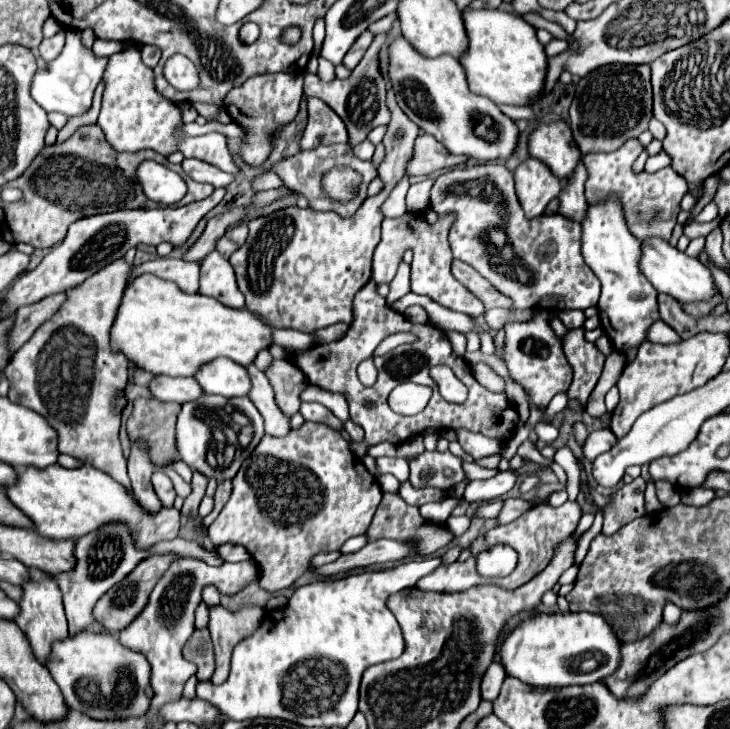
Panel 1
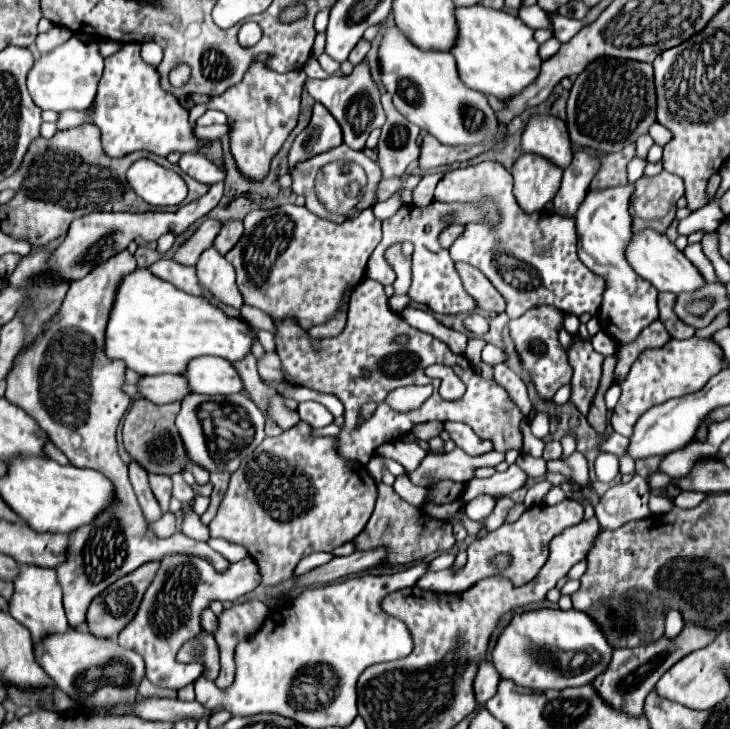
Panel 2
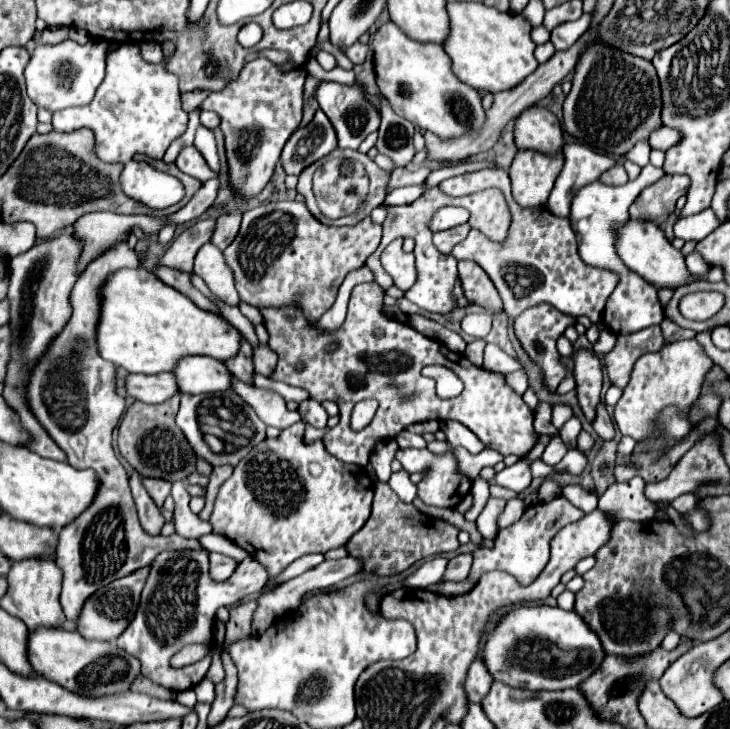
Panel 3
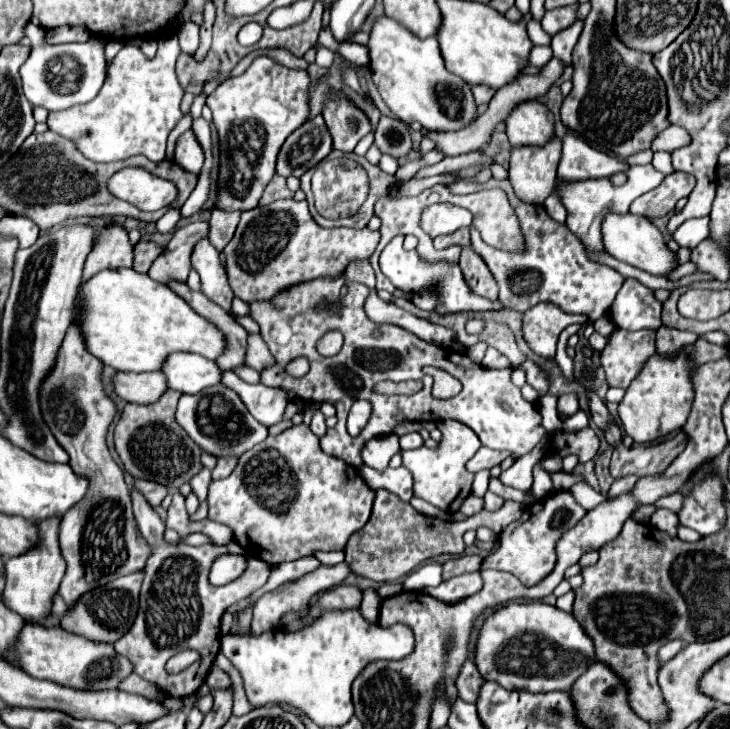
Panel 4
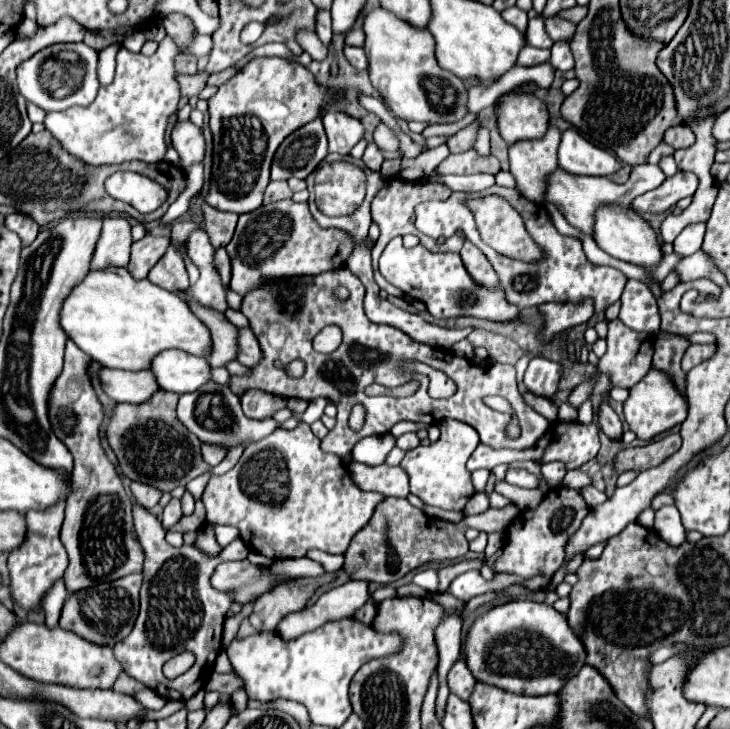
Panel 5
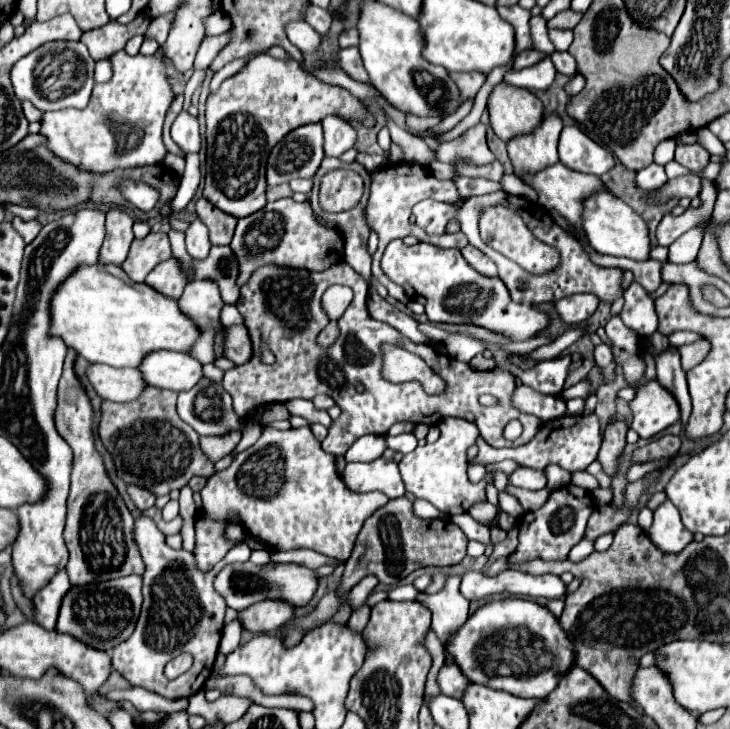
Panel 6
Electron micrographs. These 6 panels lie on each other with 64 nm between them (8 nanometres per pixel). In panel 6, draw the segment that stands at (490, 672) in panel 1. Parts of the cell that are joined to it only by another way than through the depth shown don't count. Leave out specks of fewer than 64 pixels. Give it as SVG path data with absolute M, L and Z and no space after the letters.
M454 664L442 666L442 670L438 674L438 684L440 684L442 694L450 694L454 698L460 698L464 694L464 688L468 688L466 676Z

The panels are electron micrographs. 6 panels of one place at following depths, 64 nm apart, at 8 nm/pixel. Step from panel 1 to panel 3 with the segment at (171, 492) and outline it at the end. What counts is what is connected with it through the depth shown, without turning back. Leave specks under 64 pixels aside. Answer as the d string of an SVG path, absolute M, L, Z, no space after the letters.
M144 478L144 486L146 486L148 494L152 496L152 500L156 502L156 506L158 506L158 508L162 508L162 506L164 506L164 500L166 500L166 498L168 498L168 494L170 494L172 484L170 484L170 482L166 482L166 480Z

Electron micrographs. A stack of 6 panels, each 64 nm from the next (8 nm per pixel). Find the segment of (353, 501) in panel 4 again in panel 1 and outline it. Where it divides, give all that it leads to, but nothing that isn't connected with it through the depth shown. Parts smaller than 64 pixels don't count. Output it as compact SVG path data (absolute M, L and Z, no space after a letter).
M306 422L290 436L264 436L254 448L252 456L244 460L242 468L232 480L232 496L222 508L220 516L210 524L208 536L214 546L226 542L242 544L260 566L260 586L266 592L290 588L304 572L310 570L310 560L320 552L338 550L348 538L364 534L380 506L382 488L378 480L352 454L348 440L334 428L322 422Z

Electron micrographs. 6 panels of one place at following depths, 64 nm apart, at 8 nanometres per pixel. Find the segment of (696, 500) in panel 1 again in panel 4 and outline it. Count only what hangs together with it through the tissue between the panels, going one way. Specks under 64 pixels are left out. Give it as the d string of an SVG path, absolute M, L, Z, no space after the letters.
M676 492L672 496L664 496L656 502L656 508L666 508L666 510L672 510L672 512L680 512L682 508L682 500L684 500L684 494Z

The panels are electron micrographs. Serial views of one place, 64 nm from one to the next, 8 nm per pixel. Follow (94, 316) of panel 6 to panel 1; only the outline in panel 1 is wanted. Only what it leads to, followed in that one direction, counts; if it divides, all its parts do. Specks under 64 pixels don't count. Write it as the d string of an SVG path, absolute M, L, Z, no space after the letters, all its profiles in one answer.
M142 274L128 284L124 290L124 298L112 326L112 348L124 352L138 368L148 370L156 376L194 376L200 364L208 364L208 360L216 360L220 356L230 358L242 366L248 366L256 360L258 352L268 350L272 344L272 328L264 324L260 316L250 312L248 308L228 308L218 300L212 300L204 294L188 294L182 292L176 284L164 282L152 274Z

